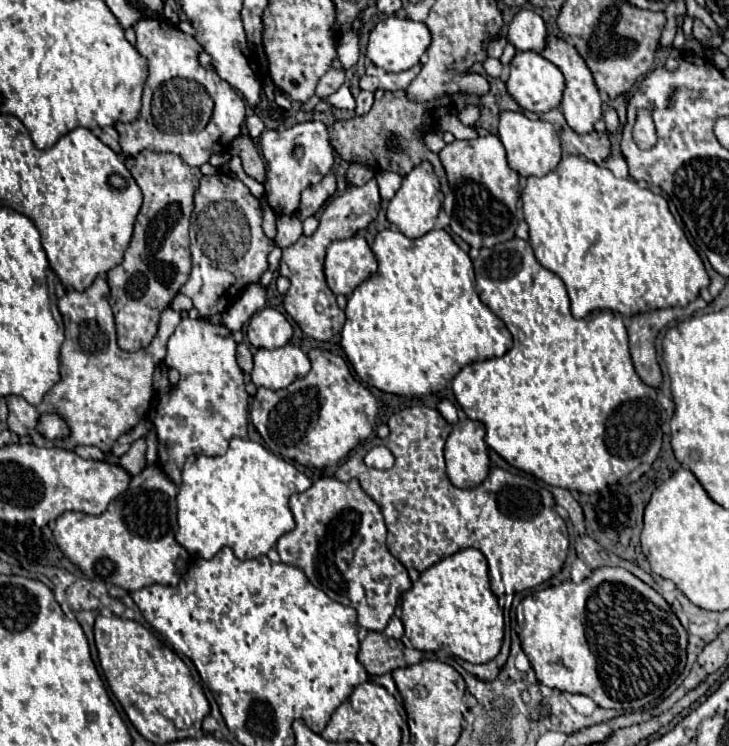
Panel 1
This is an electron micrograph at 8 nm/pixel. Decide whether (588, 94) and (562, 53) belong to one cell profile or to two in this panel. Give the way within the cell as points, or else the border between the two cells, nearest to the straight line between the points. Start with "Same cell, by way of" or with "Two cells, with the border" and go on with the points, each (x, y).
Same cell, by way of (588, 81), (570, 71)

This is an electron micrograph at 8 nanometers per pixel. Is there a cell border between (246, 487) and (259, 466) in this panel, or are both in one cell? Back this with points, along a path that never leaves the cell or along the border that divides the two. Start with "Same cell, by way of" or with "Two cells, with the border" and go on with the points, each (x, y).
Same cell, by way of (247, 475)

